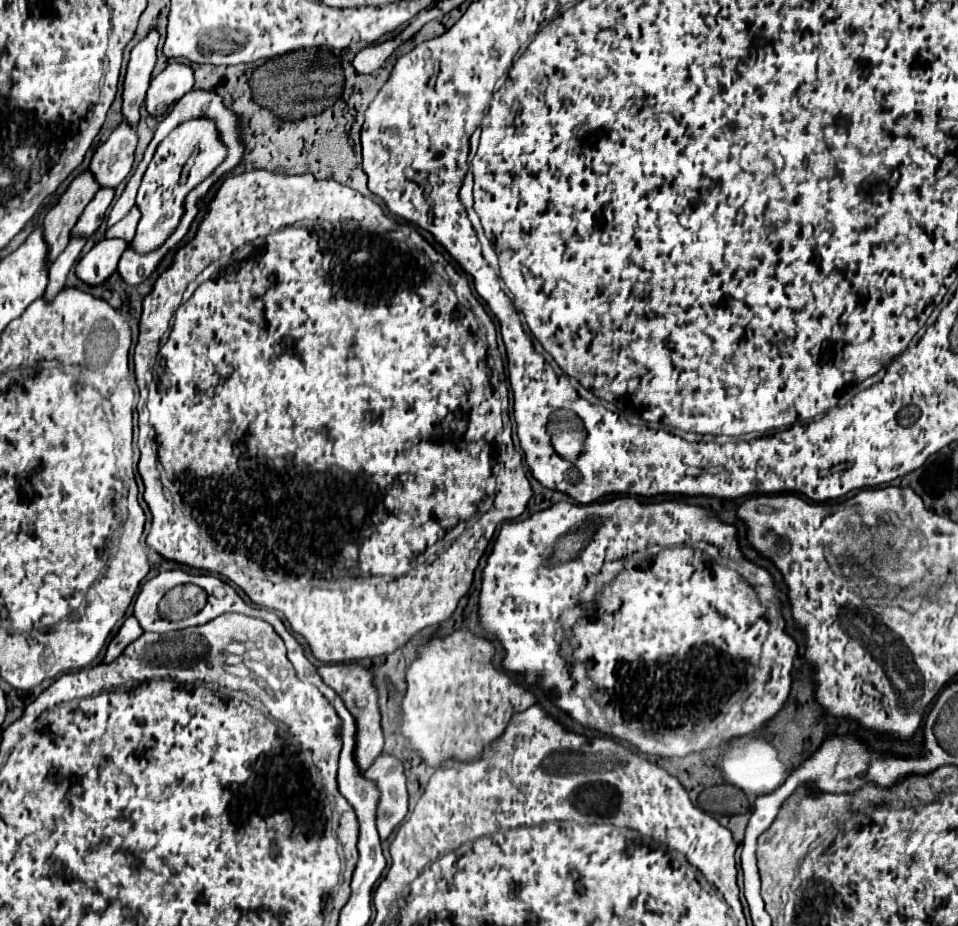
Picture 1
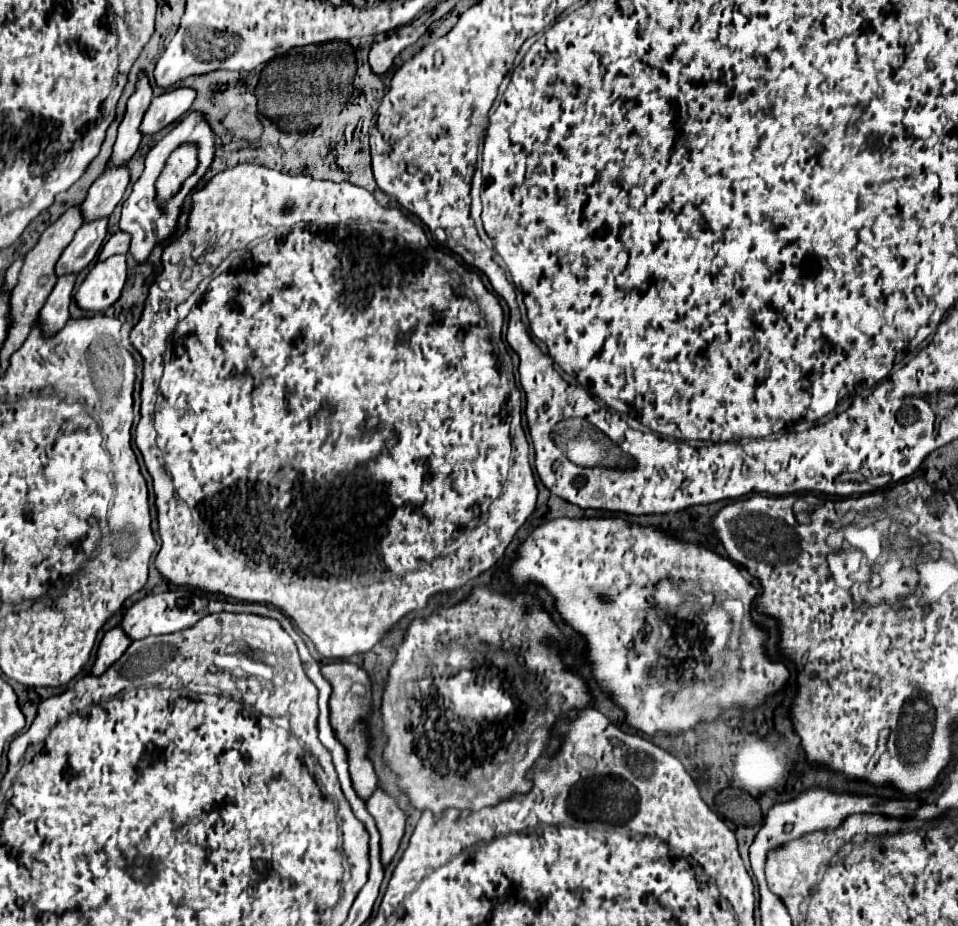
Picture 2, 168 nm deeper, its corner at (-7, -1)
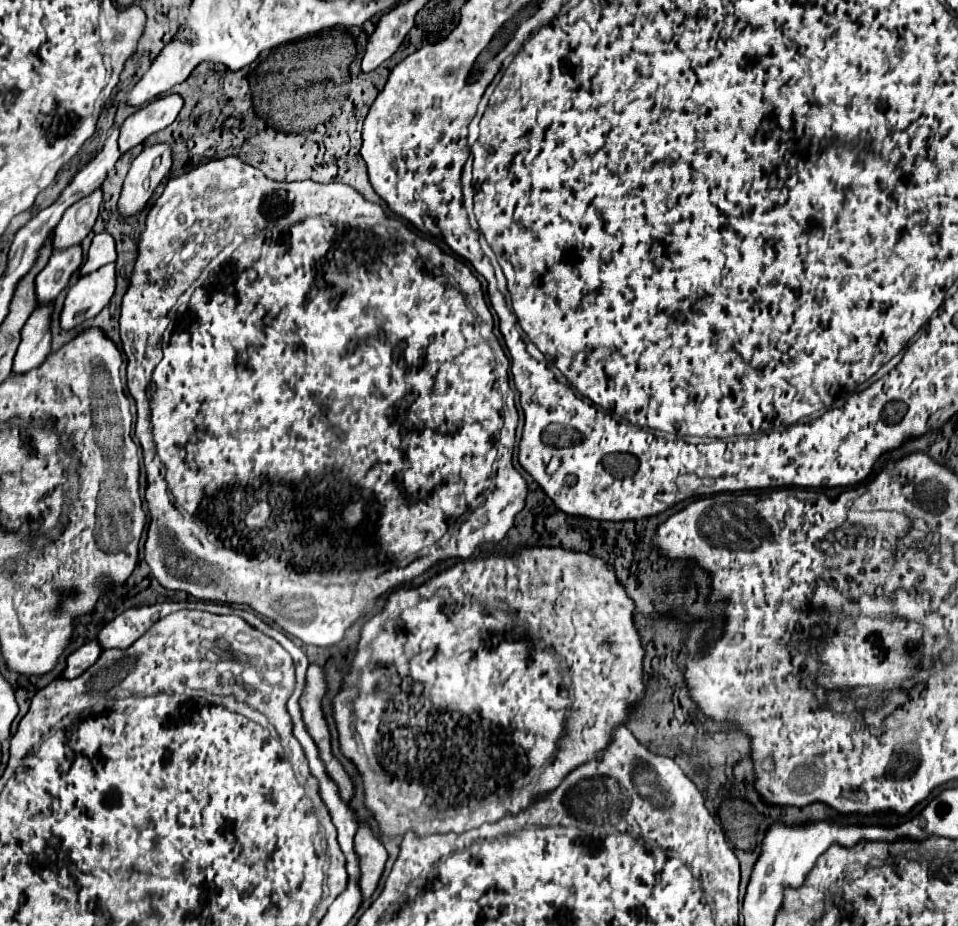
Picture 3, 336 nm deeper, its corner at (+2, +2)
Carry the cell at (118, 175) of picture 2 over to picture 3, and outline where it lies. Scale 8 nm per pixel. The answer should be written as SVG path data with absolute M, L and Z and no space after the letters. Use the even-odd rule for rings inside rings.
M96 190L88 198L82 198L76 204L72 204L64 212L60 224L54 230L52 252L76 246L90 234L90 230L98 218L100 202L102 202L102 190Z

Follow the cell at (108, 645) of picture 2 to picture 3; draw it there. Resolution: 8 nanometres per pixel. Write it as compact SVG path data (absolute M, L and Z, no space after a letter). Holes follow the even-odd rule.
M88 642L76 652L72 652L66 660L66 670L62 672L62 678L78 678L84 670L88 670L100 656L100 646L98 642Z

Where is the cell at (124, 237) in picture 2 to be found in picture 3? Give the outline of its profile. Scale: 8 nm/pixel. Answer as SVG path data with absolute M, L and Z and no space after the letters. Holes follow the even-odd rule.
M96 234L92 244L90 244L90 250L88 250L88 256L86 256L86 262L82 264L80 268L80 276L86 276L90 272L96 272L98 268L110 264L116 260L116 250L114 250L114 238L110 234Z

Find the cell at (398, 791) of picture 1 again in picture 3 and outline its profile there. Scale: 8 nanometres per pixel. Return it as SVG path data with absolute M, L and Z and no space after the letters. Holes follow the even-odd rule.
M362 824L358 828L356 834L356 842L354 842L354 850L360 858L360 890L362 890L362 900L368 900L372 896L372 892L378 886L378 880L384 872L384 864L386 864L386 850L380 844L380 840L376 838L376 834Z

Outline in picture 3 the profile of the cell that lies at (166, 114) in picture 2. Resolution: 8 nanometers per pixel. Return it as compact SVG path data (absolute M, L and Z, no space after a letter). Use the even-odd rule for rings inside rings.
M170 94L164 98L156 98L148 102L144 108L130 114L120 126L120 138L118 138L120 152L122 154L128 152L130 148L142 144L154 132L170 126L176 120L180 108L182 108L182 98Z

